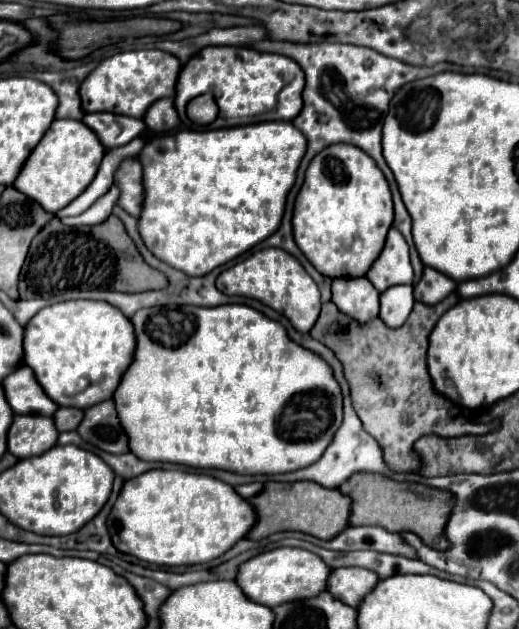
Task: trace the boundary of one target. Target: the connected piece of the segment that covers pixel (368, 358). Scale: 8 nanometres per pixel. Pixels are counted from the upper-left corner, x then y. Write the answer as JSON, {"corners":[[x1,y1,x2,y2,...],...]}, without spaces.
{"corners":[[457,292,443,298,439,304,427,306,415,302,407,322,399,328,389,328,381,318,373,318,365,324,339,312,333,302,325,302,321,316,311,328,311,336,331,348,345,368,347,382,351,386,353,408,359,414,363,428,379,440,383,456,397,472,419,472,421,460,413,450,419,436,459,436,459,434,487,434,499,428,499,420,489,424,477,422,481,410,463,408,443,394,439,394,431,382,427,370,427,338,437,320,459,302]]}

